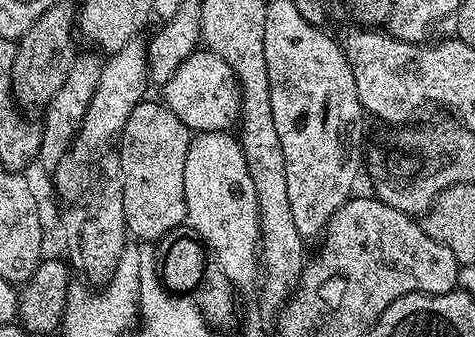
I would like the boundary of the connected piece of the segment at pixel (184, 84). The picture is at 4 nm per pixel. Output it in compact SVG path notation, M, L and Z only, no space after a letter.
M195 49L186 60L161 84L161 102L192 133L199 131L233 132L239 126L242 114L242 90L238 84L238 75L232 73L228 61L216 53L205 49Z

